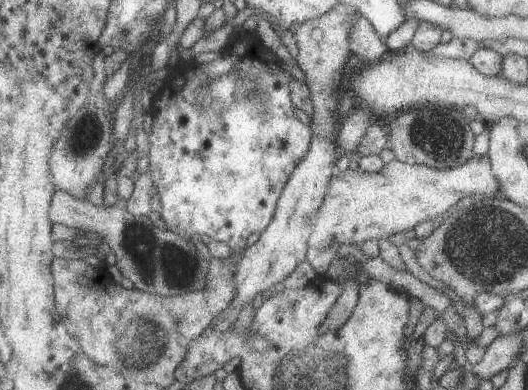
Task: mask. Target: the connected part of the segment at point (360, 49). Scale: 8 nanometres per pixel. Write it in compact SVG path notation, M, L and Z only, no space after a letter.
M360 17L354 24L353 34L350 35L351 52L361 60L358 67L379 61L380 56L389 49L380 42L379 34L372 28L366 18Z

